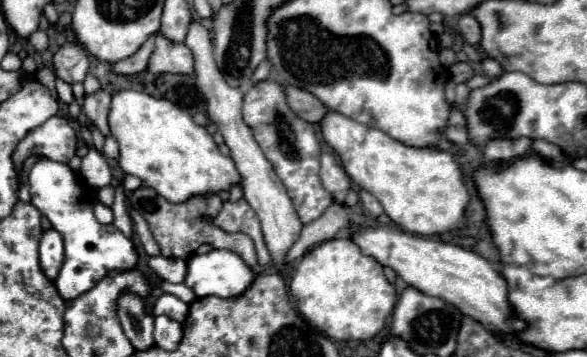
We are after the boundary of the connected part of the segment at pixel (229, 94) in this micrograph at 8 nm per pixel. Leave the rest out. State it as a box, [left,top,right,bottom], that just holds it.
[185,22,303,268]

